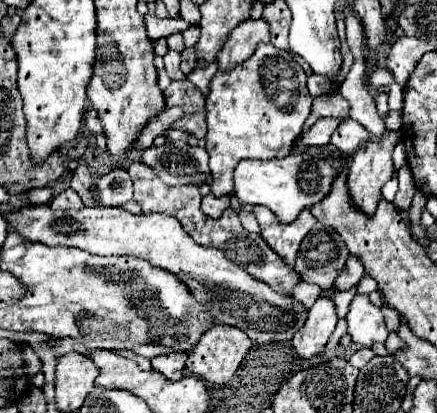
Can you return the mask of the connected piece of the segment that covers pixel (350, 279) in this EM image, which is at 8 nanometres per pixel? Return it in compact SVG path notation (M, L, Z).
M349 256L347 264L343 266L343 272L335 280L335 286L337 286L337 290L349 290L361 278L363 278L363 264L359 264L359 260L355 260L355 256Z

